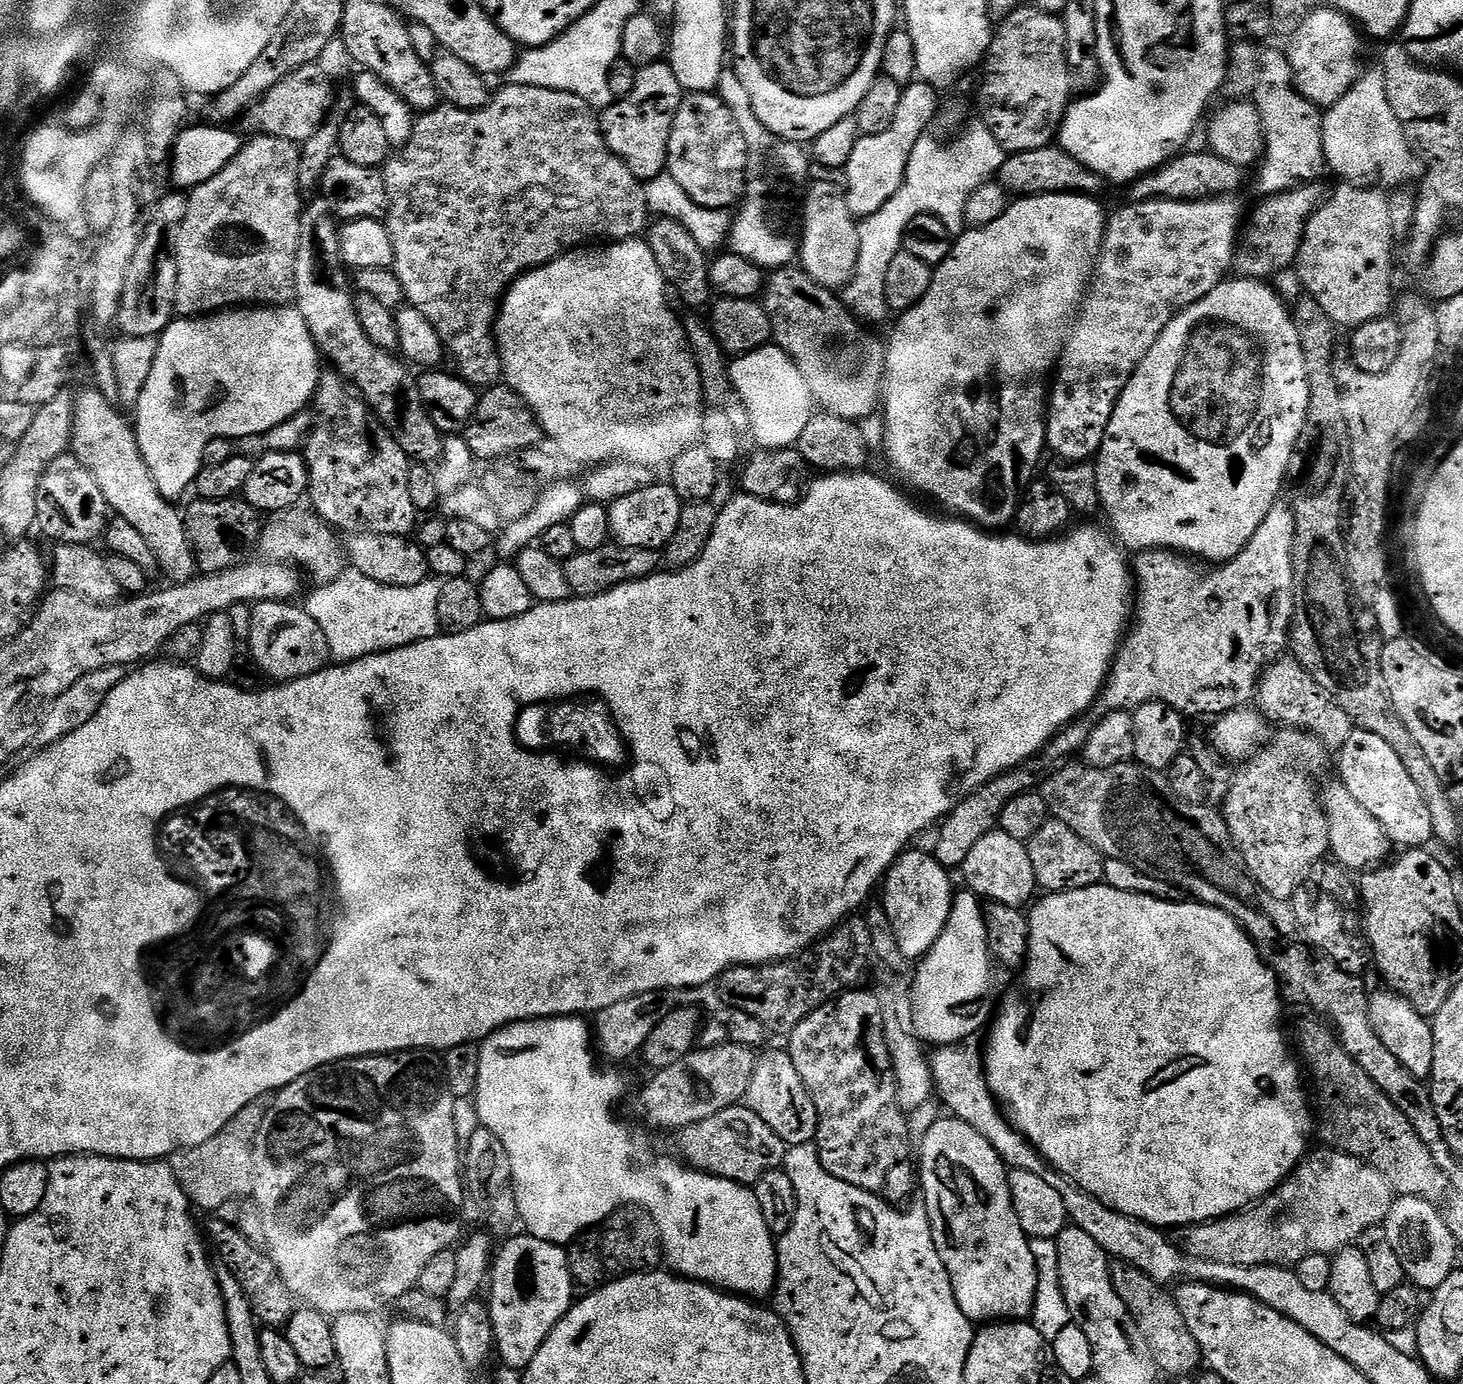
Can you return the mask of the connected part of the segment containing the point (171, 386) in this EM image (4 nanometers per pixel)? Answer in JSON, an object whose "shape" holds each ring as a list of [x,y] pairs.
{"shape":[[[237,306],[231,310],[221,310],[195,318],[173,319],[168,329],[161,332],[158,337],[154,366],[150,366],[150,378],[146,378],[142,398],[138,398],[134,409],[136,441],[142,450],[142,458],[146,458],[146,466],[150,466],[150,474],[160,493],[167,500],[176,502],[187,488],[189,491],[195,485],[196,476],[205,465],[204,451],[212,440],[237,438],[236,436],[257,436],[260,438],[270,430],[274,430],[274,426],[289,420],[294,414],[305,411],[313,403],[316,388],[320,385],[322,375],[320,364],[322,365],[320,349],[312,340],[310,330],[306,326],[306,318],[302,318],[302,314],[294,306]]]}

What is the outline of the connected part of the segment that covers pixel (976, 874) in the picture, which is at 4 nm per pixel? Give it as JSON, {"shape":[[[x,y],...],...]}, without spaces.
{"shape":[[[999,830],[986,834],[974,845],[974,850],[970,850],[962,866],[963,872],[964,880],[968,883],[965,884],[967,891],[975,892],[977,896],[994,904],[1023,909],[1033,903],[1038,892],[1027,843],[1018,838],[1010,838],[1010,834]]]}

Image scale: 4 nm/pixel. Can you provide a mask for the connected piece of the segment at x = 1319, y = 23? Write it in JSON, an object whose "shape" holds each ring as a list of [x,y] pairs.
{"shape":[[[1335,6],[1316,8],[1314,14],[1310,14],[1310,18],[1306,18],[1306,22],[1302,22],[1302,26],[1298,26],[1298,30],[1286,45],[1288,61],[1292,67],[1292,83],[1296,85],[1296,89],[1321,110],[1334,107],[1352,89],[1354,82],[1360,77],[1362,71],[1360,40],[1362,41],[1362,33],[1359,27],[1353,24],[1352,19],[1345,12],[1338,11]]]}

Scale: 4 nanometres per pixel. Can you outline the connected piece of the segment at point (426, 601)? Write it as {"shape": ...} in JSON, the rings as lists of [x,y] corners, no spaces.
{"shape":[[[345,570],[332,584],[316,586],[311,590],[306,610],[310,618],[322,626],[329,653],[337,661],[360,660],[363,656],[389,652],[441,635],[438,622],[440,584],[435,579],[423,580],[418,586],[399,588],[382,586],[382,582],[366,578],[366,574]]]}

